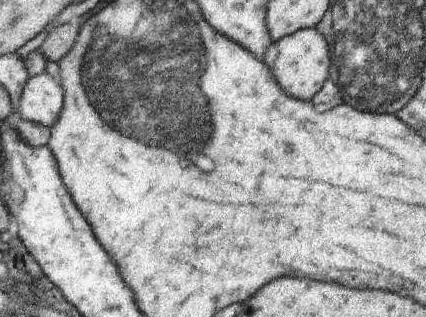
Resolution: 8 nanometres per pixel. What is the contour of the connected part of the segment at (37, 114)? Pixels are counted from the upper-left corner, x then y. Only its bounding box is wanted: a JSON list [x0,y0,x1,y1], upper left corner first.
[16,73,63,128]

